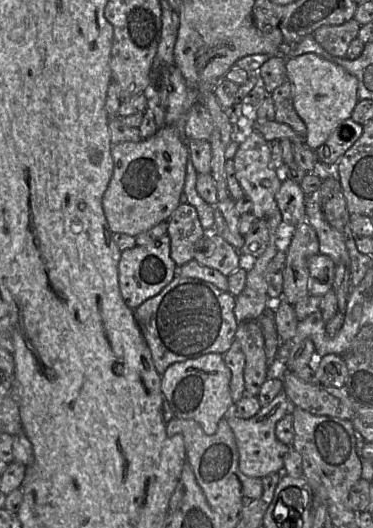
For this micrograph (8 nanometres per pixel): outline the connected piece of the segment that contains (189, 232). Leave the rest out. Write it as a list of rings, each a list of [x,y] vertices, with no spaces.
[[[180,204],[168,219],[167,231],[170,256],[178,267],[194,260],[195,245],[205,234],[195,207]]]

